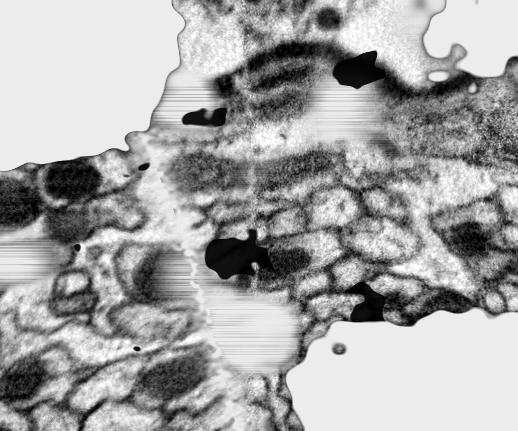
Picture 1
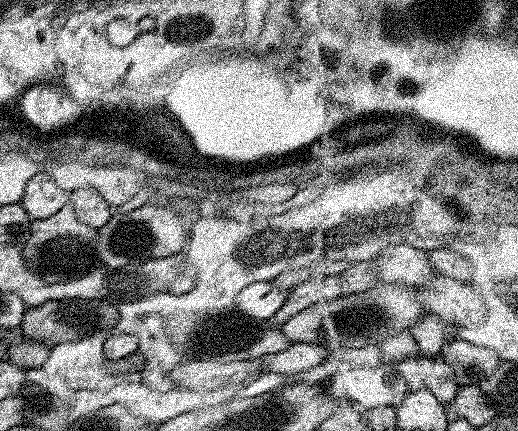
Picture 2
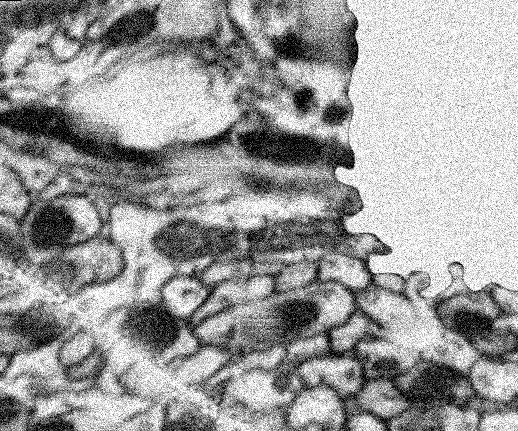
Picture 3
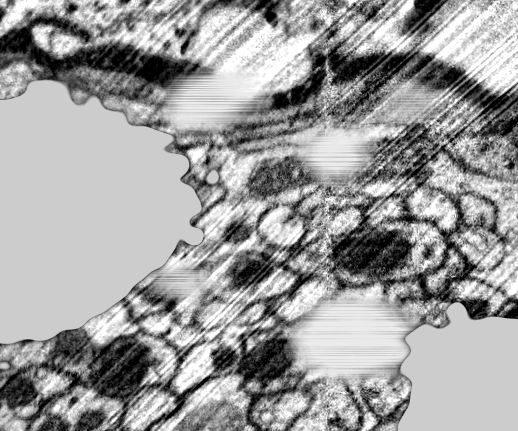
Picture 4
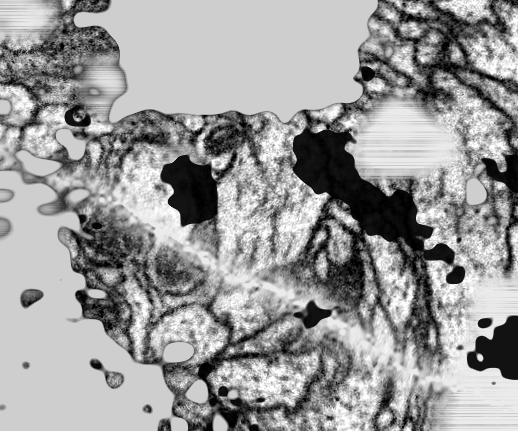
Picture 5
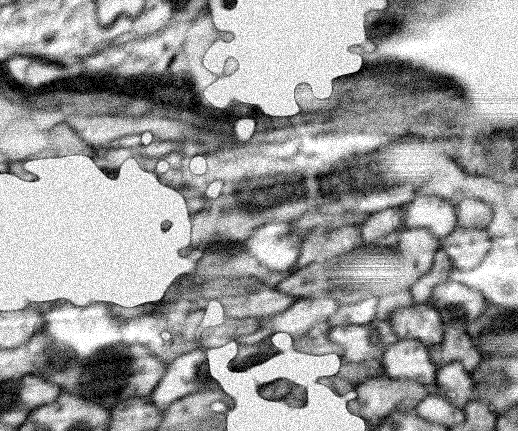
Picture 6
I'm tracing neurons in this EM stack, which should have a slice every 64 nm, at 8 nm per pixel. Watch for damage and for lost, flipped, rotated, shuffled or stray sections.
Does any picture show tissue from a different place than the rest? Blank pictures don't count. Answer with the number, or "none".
5

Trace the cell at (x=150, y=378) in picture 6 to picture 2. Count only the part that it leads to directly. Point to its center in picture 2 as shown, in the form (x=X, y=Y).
(x=113, y=430)

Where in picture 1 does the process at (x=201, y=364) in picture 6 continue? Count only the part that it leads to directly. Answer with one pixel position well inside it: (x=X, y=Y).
(x=116, y=383)

